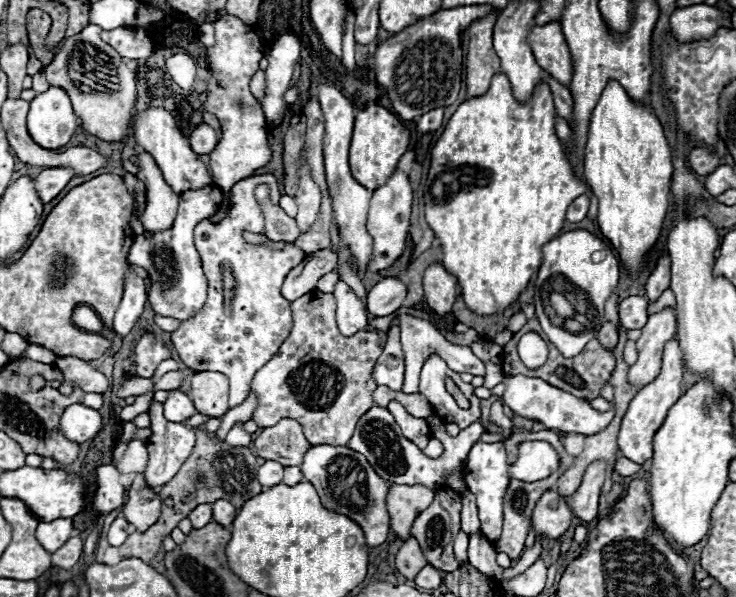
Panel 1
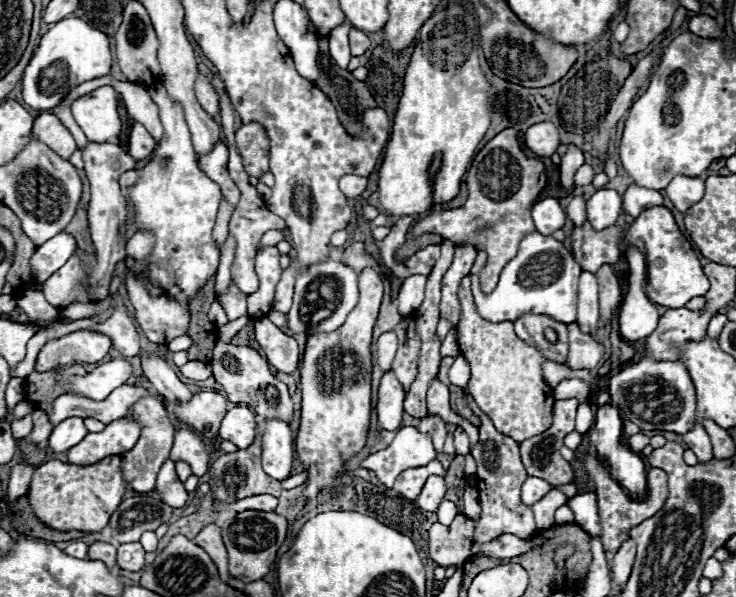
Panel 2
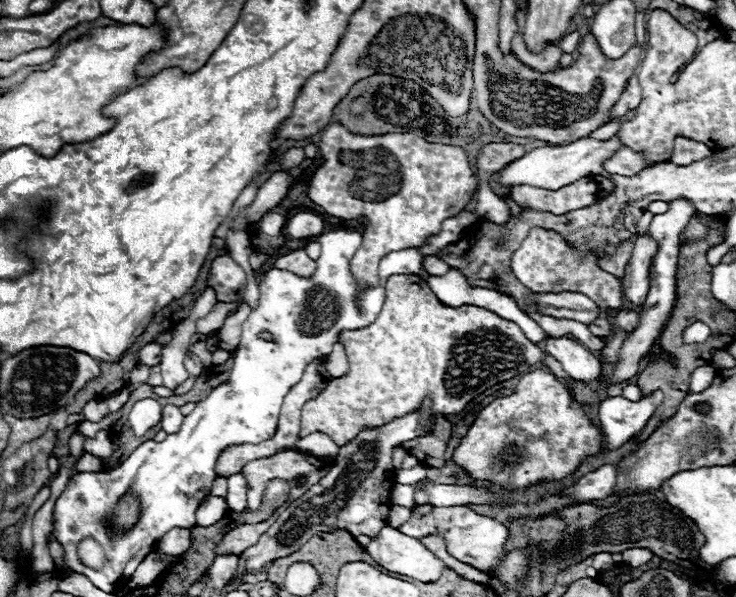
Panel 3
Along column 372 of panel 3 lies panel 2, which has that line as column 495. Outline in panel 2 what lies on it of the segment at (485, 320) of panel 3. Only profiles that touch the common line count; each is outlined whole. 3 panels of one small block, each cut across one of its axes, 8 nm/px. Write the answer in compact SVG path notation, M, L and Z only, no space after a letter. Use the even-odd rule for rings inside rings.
M470 276L462 280L458 288L460 300L460 322L456 326L460 354L472 368L472 378L468 382L468 392L474 396L476 404L484 414L490 416L496 430L524 442L532 436L546 432L552 426L552 388L542 378L544 356L520 340L514 334L512 322L488 322L478 314L474 296L470 290Z

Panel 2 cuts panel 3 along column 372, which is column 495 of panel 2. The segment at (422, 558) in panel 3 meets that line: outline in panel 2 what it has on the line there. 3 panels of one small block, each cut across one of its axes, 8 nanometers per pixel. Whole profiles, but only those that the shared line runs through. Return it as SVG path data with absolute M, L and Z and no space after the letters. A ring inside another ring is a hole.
M500 534L498 538L484 542L484 544L474 544L472 546L472 556L496 556L500 558L514 558L520 556L520 552L528 552L532 548L532 540L522 540L512 534Z

